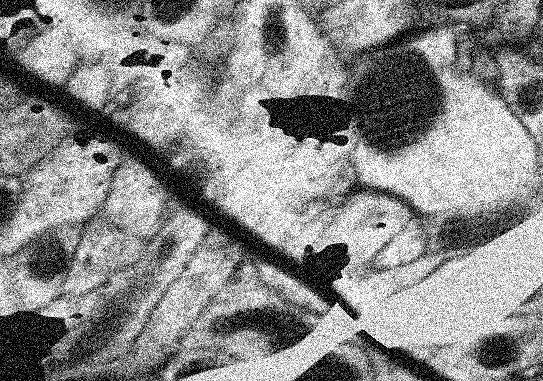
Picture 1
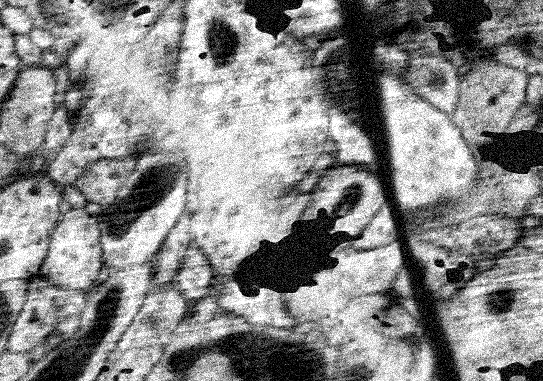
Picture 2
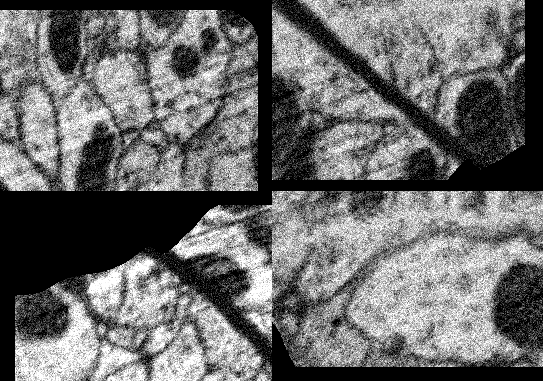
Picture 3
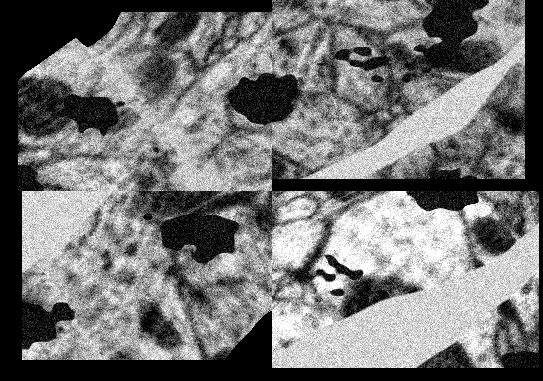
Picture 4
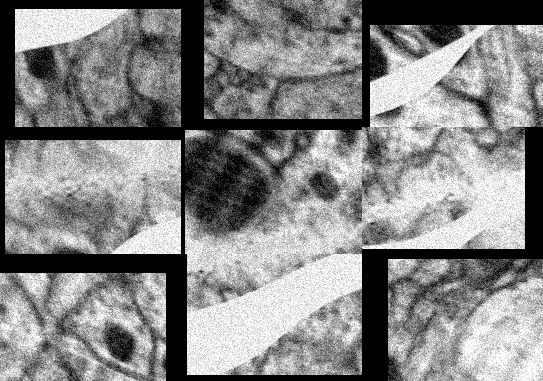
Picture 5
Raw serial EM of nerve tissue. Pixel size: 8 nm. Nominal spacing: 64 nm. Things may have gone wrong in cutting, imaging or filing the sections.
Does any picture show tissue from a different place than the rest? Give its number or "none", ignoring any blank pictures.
none

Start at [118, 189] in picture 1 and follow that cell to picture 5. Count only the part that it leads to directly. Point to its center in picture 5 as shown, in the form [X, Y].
[66, 285]

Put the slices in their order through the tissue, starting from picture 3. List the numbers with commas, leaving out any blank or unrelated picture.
3, 2, 1, 4, 5

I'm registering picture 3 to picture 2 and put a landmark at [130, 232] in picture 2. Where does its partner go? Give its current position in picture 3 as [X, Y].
[87, 133]

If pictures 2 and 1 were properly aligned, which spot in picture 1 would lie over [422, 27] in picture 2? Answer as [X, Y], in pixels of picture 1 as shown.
[520, 46]

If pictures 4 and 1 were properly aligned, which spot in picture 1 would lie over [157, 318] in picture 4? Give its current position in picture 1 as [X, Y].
[279, 25]

